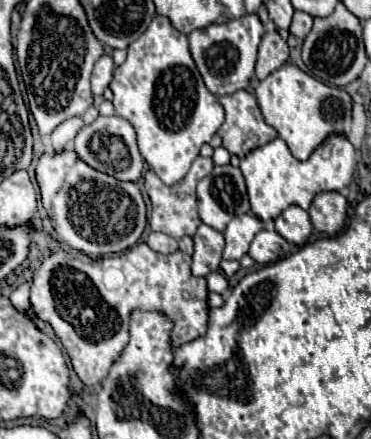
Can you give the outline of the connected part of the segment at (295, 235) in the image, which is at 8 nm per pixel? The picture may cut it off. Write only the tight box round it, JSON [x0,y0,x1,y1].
[275,206,313,244]

